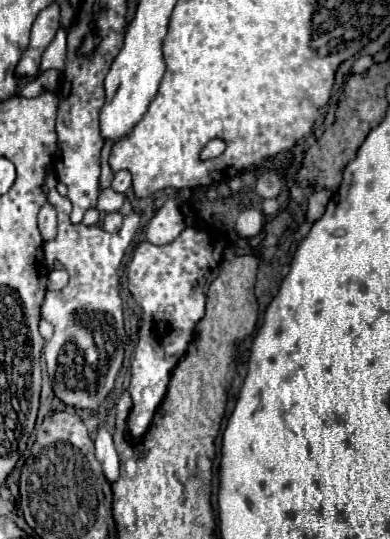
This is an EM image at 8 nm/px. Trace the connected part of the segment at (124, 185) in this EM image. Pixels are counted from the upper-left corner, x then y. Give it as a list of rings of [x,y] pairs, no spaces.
[[[122,170],[122,172],[116,172],[116,174],[114,174],[112,190],[116,190],[116,192],[126,192],[130,186],[132,186],[132,178],[130,178],[130,174],[128,174],[126,170]]]

